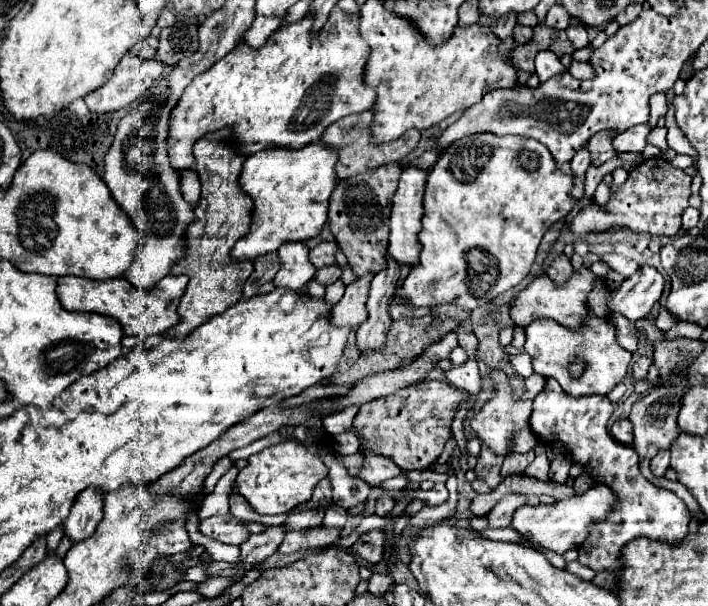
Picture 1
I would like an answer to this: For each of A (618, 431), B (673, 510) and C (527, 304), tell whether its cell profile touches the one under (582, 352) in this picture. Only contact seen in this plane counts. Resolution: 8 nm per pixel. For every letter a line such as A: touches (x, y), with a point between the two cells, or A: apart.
A: apart
B: touches (571, 394)
C: touches (560, 324)

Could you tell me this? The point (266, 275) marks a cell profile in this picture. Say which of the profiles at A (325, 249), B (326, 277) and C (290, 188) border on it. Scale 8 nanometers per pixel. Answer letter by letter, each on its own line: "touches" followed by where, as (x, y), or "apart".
A: apart
B: apart
C: touches (264, 253)

